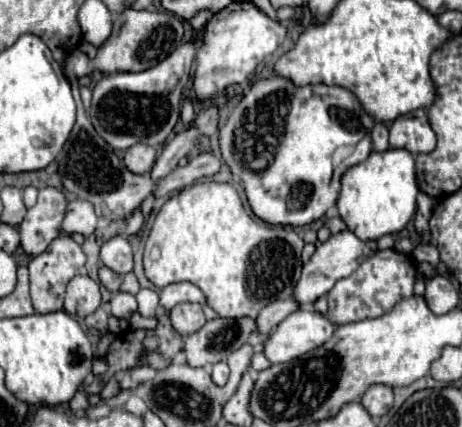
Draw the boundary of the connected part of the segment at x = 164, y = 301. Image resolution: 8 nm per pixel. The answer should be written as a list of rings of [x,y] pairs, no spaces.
[[[174,283],[174,285],[168,285],[168,287],[160,289],[160,307],[164,307],[166,311],[170,311],[174,305],[184,303],[184,301],[202,303],[202,305],[204,305],[206,319],[216,319],[216,317],[218,317],[218,315],[206,305],[204,293],[202,293],[198,287],[194,287],[192,283]]]

